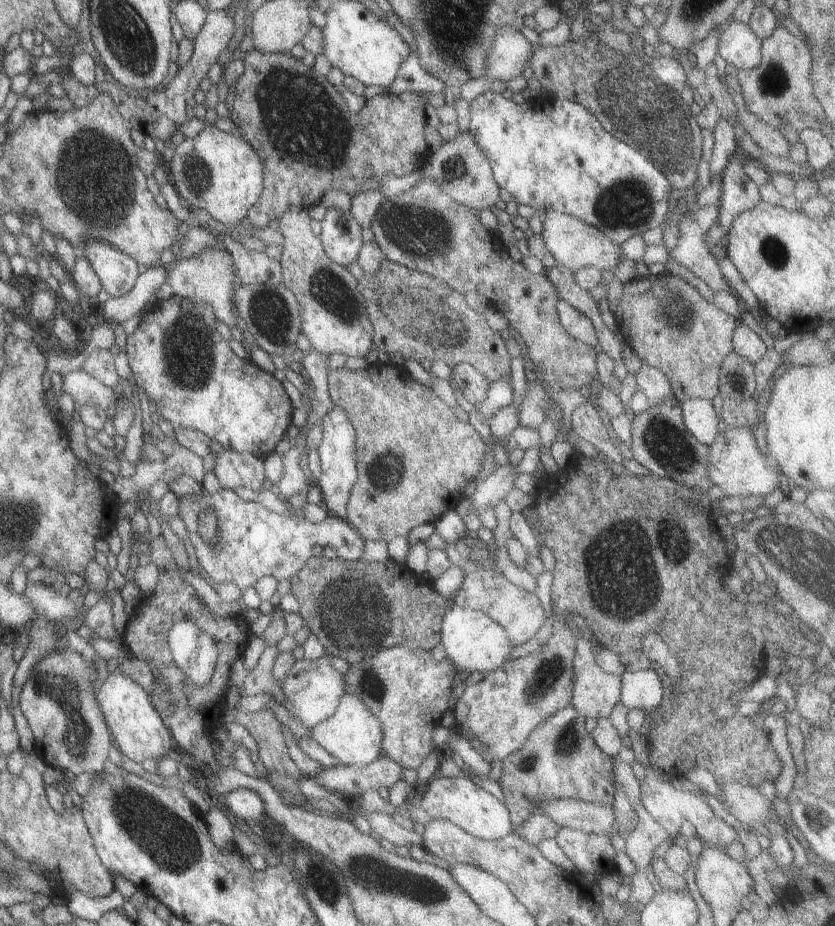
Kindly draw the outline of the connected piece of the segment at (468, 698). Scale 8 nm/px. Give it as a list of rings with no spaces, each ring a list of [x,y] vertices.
[[[553,612],[551,620],[551,634],[536,653],[507,659],[492,671],[463,675],[465,688],[452,710],[455,718],[452,730],[489,764],[493,760],[502,761],[517,750],[539,723],[570,704],[575,637]]]

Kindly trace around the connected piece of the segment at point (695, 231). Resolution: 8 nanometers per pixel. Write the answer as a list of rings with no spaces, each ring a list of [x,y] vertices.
[[[717,203],[709,204],[692,212],[686,211],[679,219],[674,220],[679,236],[675,246],[668,252],[669,258],[683,266],[683,268],[687,268],[693,276],[713,291],[729,290],[732,286],[719,271],[716,260],[709,254],[708,245],[704,240],[705,232],[709,226],[716,223],[718,212]]]

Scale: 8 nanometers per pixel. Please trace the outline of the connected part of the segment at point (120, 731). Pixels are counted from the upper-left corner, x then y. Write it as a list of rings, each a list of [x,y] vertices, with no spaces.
[[[110,670],[105,680],[99,680],[95,685],[97,692],[93,691],[93,698],[103,718],[103,724],[109,732],[109,738],[115,741],[115,748],[121,756],[141,763],[145,759],[156,762],[159,758],[172,754],[169,730],[153,709],[150,696],[136,682],[117,671]]]

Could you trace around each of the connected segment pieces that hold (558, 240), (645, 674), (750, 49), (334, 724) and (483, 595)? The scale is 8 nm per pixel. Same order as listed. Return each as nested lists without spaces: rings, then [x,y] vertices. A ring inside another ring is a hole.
[[[553,211],[545,214],[540,221],[539,238],[547,252],[550,252],[553,256],[556,264],[561,264],[561,266],[570,268],[572,271],[585,266],[593,267],[607,277],[623,259],[620,245],[611,242],[611,240],[599,234],[598,230],[574,216]]]
[[[655,667],[620,674],[620,697],[625,708],[653,712],[660,703],[663,677]]]
[[[733,21],[721,32],[715,48],[715,54],[737,69],[749,70],[760,60],[761,43],[745,23]]]
[[[349,694],[341,696],[335,712],[309,728],[307,734],[341,765],[365,766],[382,754],[379,720],[375,720],[375,716],[371,716],[371,712],[367,712],[367,708]]]
[[[466,569],[461,586],[451,593],[450,605],[457,608],[470,608],[486,614],[494,623],[504,628],[512,646],[529,640],[546,619],[545,611],[537,597],[503,578],[497,571],[487,569]]]

